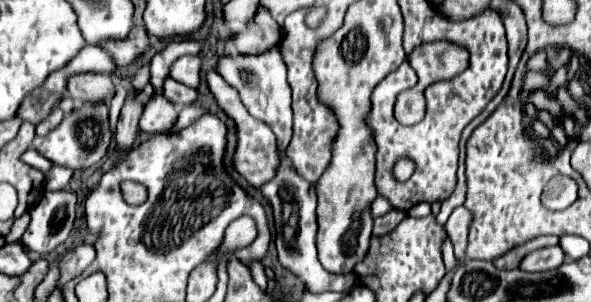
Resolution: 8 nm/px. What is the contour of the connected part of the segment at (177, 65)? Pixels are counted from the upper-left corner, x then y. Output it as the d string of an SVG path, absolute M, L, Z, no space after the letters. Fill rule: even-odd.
M182 56L170 66L170 78L196 88L200 80L200 58L198 56Z

